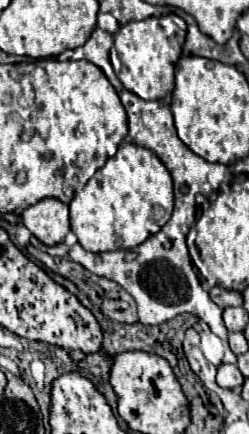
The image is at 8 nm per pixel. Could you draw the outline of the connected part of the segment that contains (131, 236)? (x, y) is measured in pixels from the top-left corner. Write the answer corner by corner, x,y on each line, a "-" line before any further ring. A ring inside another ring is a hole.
122,143
118,153
86,183
84,191
70,201
70,229
90,253
132,249
162,229
172,207
172,177
162,161
146,147

